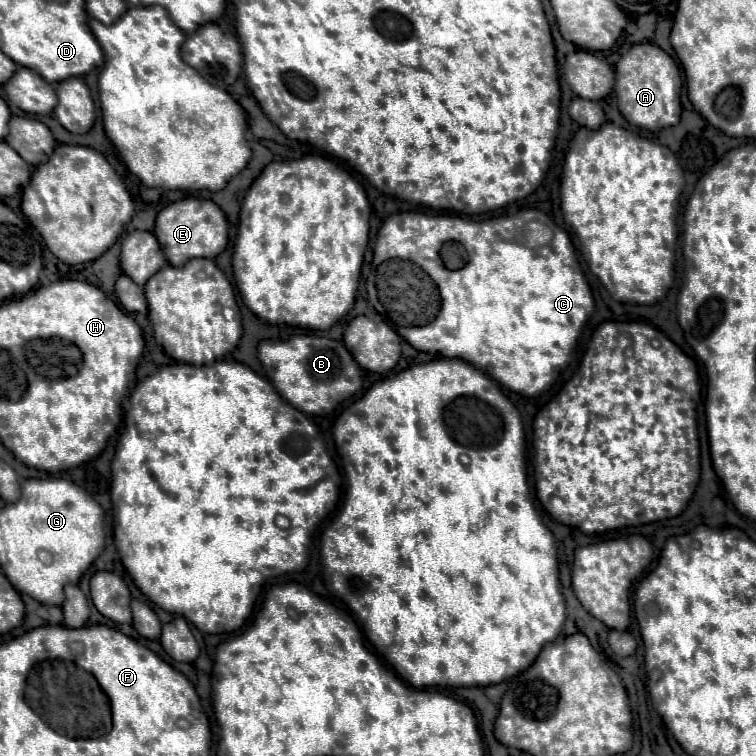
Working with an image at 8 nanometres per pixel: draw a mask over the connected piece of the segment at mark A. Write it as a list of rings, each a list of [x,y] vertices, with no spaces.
[[[634,44],[616,64],[616,100],[622,116],[648,132],[656,132],[680,122],[680,68],[676,62],[656,44]]]

